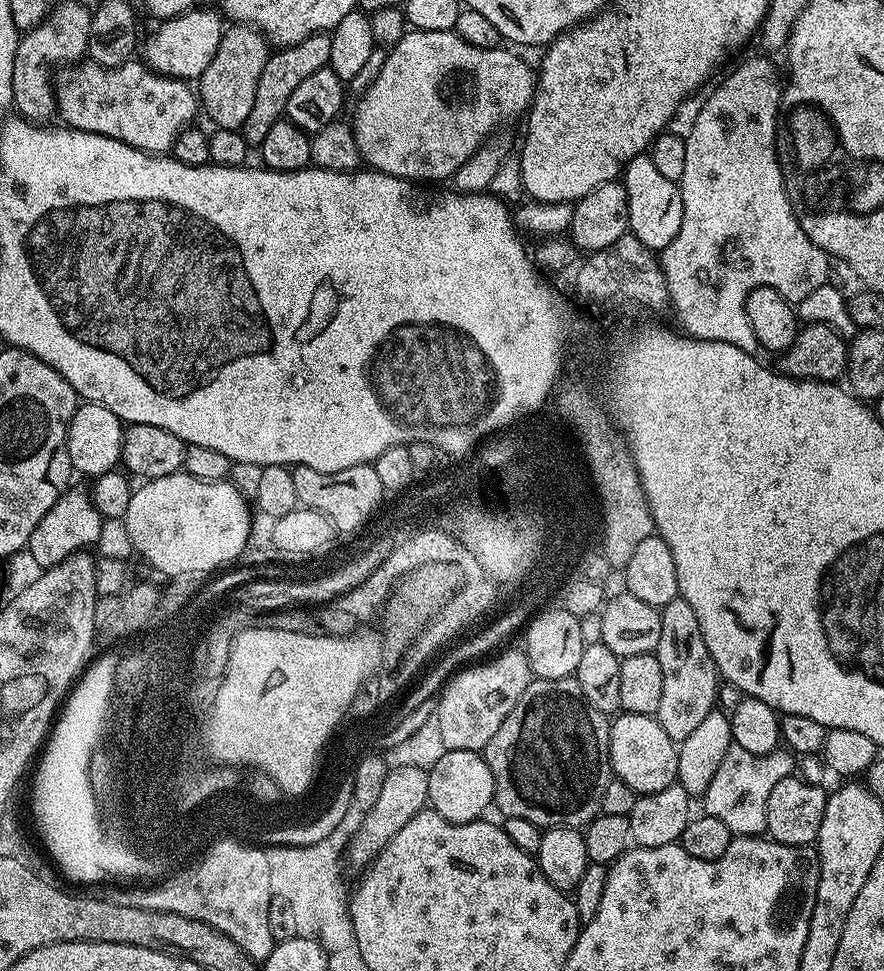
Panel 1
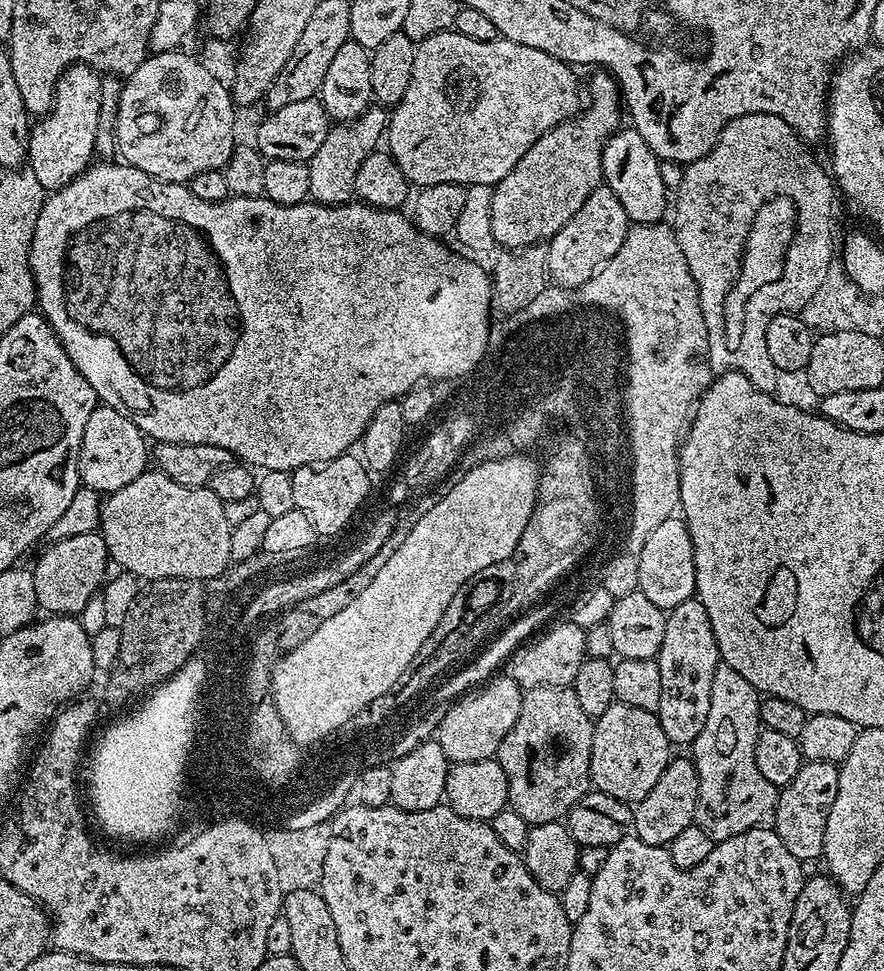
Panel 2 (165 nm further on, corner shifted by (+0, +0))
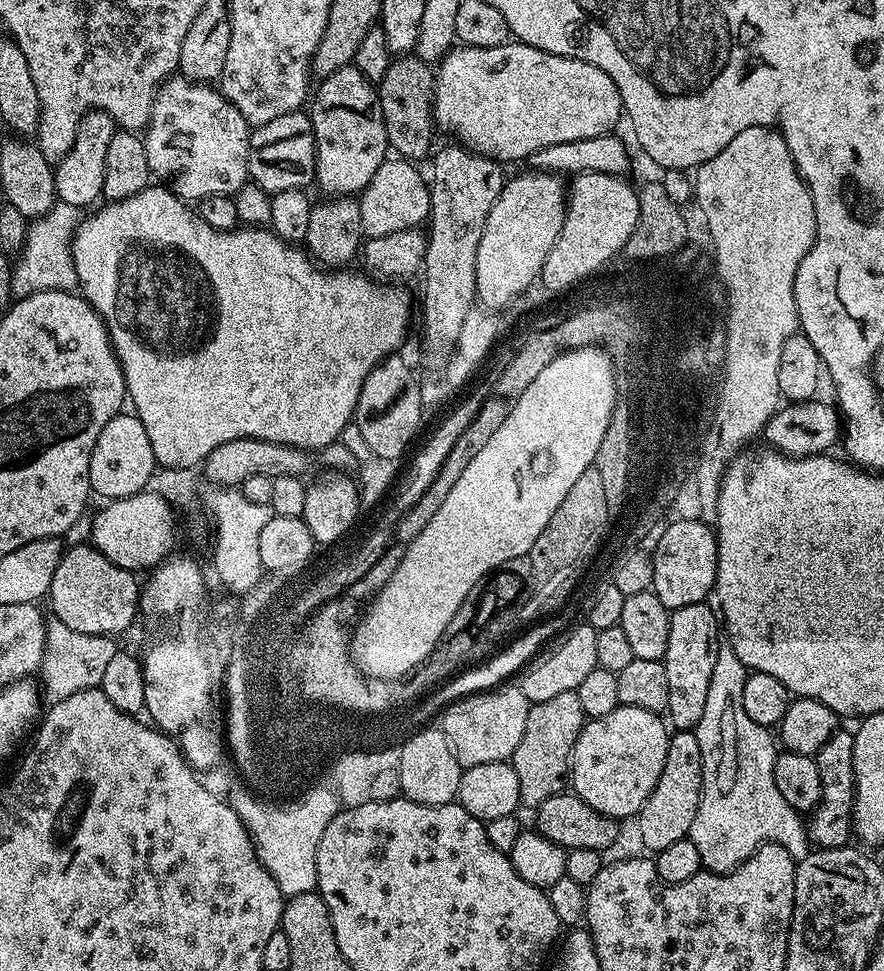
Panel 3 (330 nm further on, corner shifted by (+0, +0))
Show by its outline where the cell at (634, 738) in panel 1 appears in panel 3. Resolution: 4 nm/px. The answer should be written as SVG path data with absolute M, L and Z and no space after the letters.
M620 704L605 717L589 719L574 742L571 791L586 806L594 806L617 822L623 821L623 816L635 817L662 774L669 735L669 725L657 713L638 710L638 706Z

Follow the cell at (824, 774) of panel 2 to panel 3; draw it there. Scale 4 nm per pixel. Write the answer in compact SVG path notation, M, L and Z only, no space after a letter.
M838 730L814 757L818 778L822 780L822 798L810 813L806 829L816 848L842 848L853 839L852 803L854 802L854 735Z

